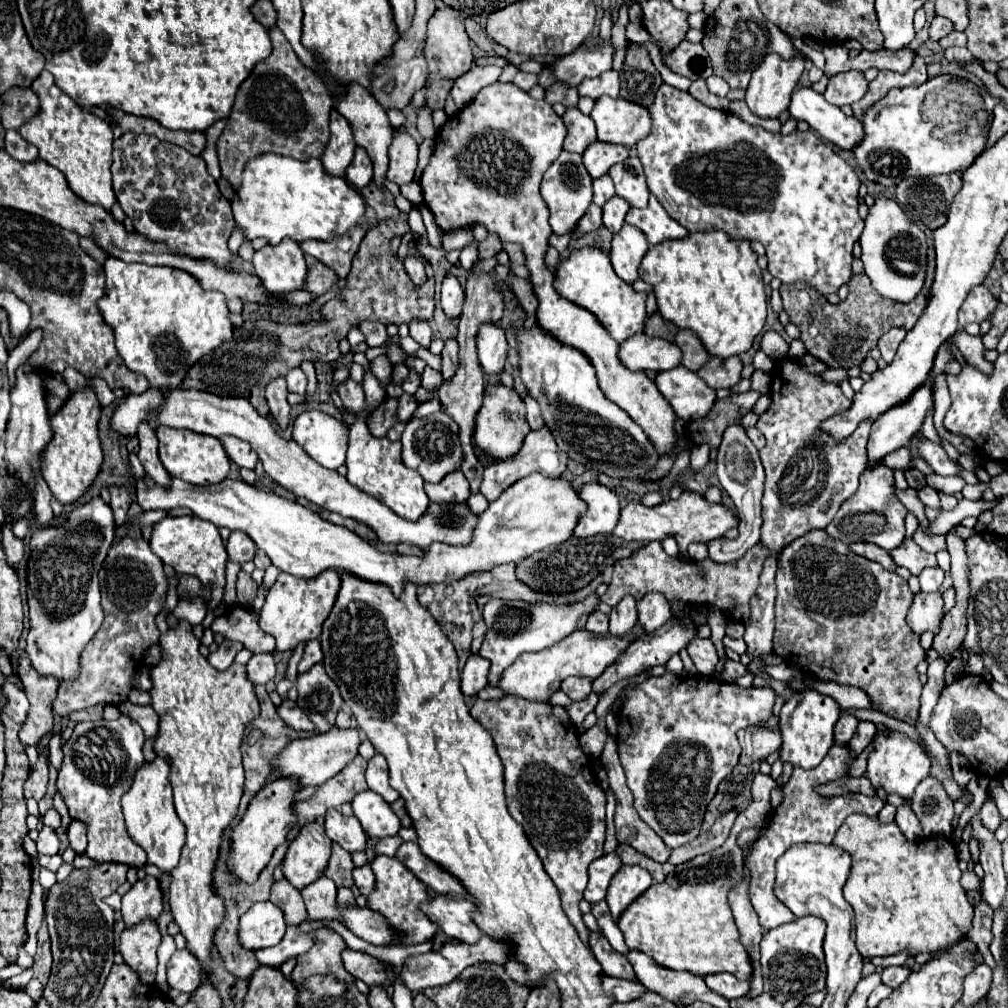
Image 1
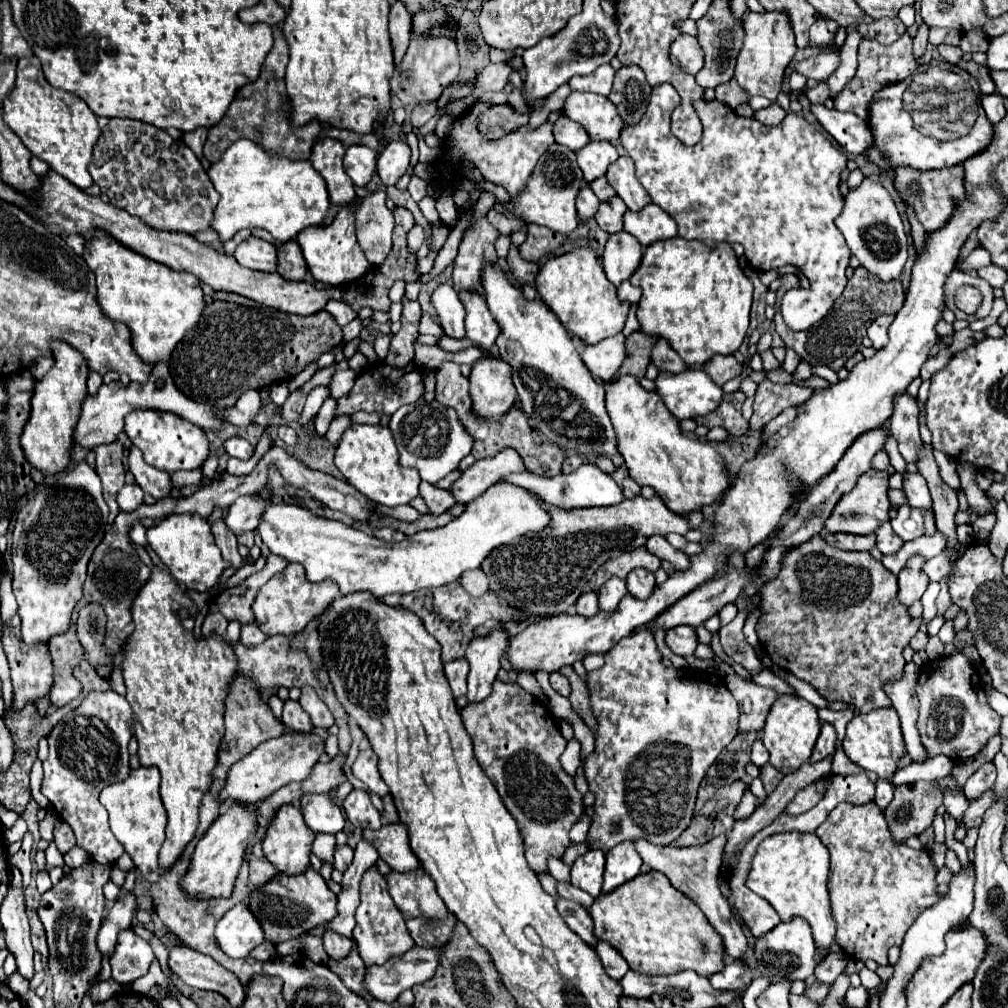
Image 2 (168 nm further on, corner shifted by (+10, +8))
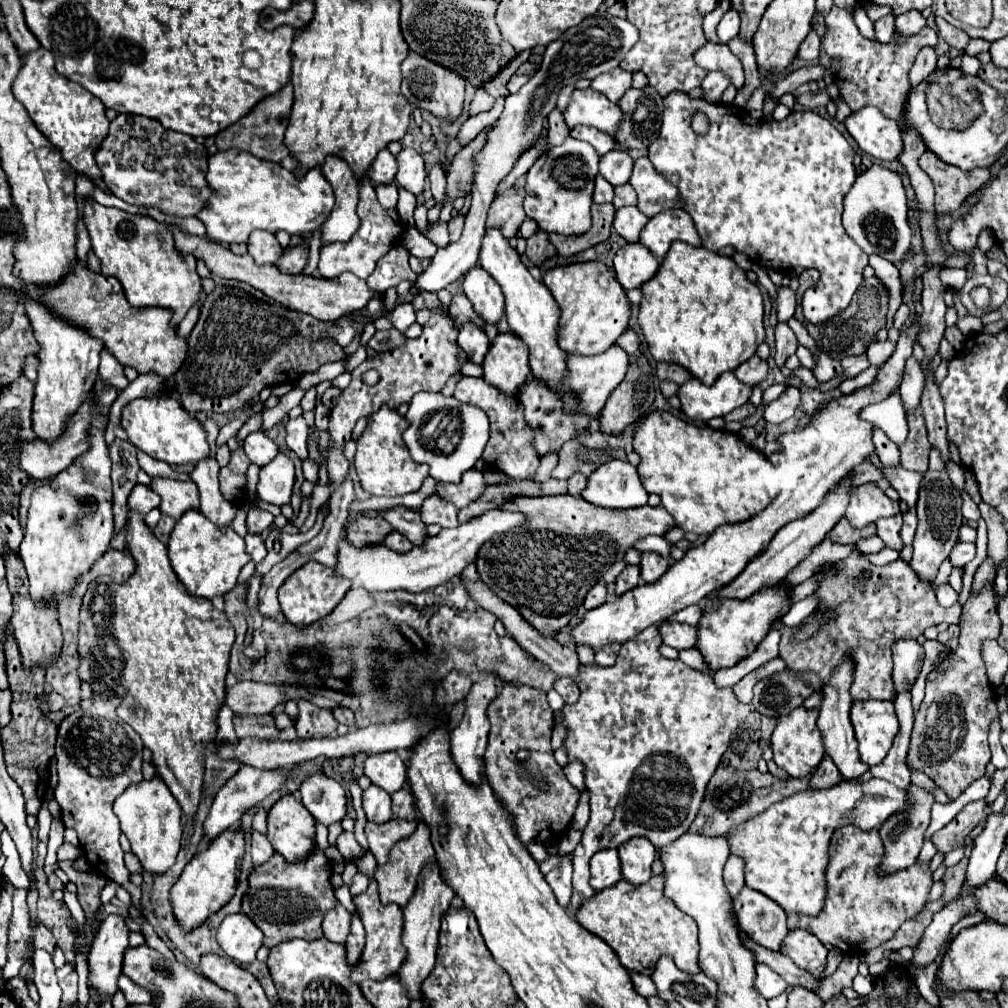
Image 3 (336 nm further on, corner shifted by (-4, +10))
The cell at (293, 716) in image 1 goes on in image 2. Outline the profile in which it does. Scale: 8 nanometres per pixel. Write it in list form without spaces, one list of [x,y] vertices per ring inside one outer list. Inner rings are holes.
[[[284,701],[284,713],[282,713],[282,723],[292,729],[292,731],[298,731],[298,733],[308,733],[314,729],[310,717],[304,713],[304,709],[300,707],[298,701]]]

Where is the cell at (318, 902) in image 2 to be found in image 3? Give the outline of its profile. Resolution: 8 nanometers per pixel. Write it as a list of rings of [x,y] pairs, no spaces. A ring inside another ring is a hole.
[[[318,847],[298,863],[288,863],[282,855],[274,853],[270,861],[256,865],[248,875],[248,891],[242,897],[242,913],[254,921],[264,933],[264,947],[274,947],[288,939],[318,939],[322,937],[322,917],[334,907],[334,887],[330,883],[332,865],[324,851]]]

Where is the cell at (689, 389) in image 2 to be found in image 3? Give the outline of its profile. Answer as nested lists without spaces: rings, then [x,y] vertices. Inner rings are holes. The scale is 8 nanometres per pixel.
[[[724,373],[712,387],[706,387],[692,377],[678,391],[682,411],[694,421],[710,421],[712,417],[722,417],[744,405],[750,395],[752,387],[740,383],[734,373]]]

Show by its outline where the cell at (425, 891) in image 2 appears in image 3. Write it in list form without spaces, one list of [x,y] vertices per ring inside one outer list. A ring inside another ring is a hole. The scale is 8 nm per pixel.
[[[418,821],[416,831],[410,837],[398,841],[394,845],[394,849],[390,849],[388,861],[384,865],[378,865],[376,871],[374,871],[374,879],[378,881],[378,891],[380,891],[382,905],[396,903],[396,905],[404,907],[408,903],[408,899],[414,895],[420,869],[426,863],[432,863],[432,861],[434,861],[434,847],[430,843],[430,827],[424,821]]]

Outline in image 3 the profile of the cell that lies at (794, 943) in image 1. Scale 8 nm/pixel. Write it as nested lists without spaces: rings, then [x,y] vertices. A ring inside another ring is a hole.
[[[794,929],[786,935],[782,943],[782,955],[790,957],[798,967],[822,975],[826,969],[826,947],[810,933],[802,929]]]

